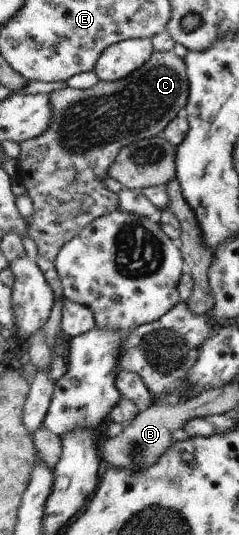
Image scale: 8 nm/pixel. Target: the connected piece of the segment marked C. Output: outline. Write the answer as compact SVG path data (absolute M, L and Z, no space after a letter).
M175 51L156 52L153 58L131 77L119 82L99 82L91 90L79 90L71 85L51 94L55 116L51 128L41 136L22 142L19 171L22 184L35 200L35 218L30 225L30 236L35 240L40 256L55 262L61 250L80 236L93 222L120 209L120 193L107 188L109 170L124 147L163 134L163 130L188 105L191 87L188 82L187 63Z

